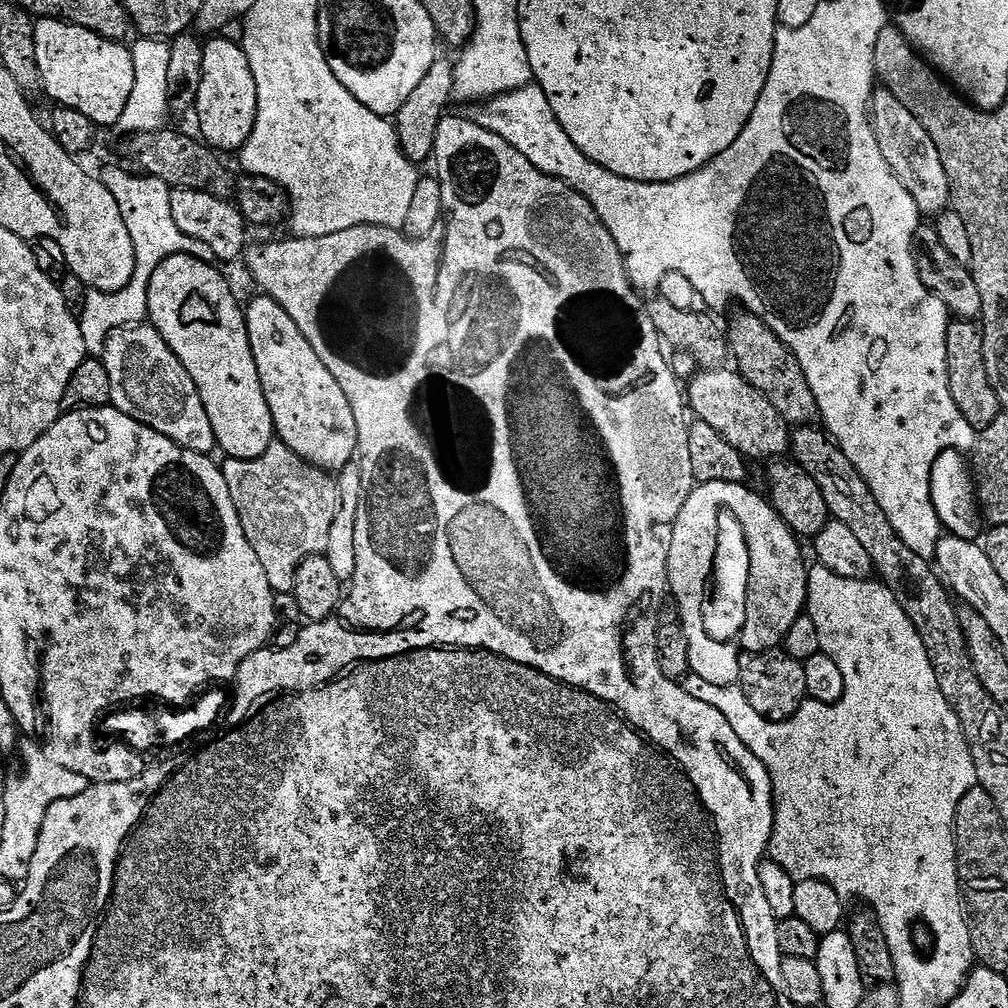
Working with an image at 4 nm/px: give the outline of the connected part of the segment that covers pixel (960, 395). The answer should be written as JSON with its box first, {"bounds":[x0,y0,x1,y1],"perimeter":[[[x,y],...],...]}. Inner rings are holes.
{"bounds":[946,319,1002,433],"perimeter":[[[957,319],[948,325],[946,338],[946,354],[948,355],[948,381],[954,398],[954,406],[962,410],[962,418],[970,422],[977,433],[984,432],[990,422],[997,420],[1002,414],[998,394],[994,394],[994,386],[990,382],[990,374],[986,374],[984,361],[984,330],[979,323]]]}

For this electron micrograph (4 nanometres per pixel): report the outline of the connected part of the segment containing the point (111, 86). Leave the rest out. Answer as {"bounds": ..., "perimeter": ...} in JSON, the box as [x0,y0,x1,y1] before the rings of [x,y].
{"bounds":[34,20,134,129],"perimeter":[[[36,20],[34,30],[34,54],[38,54],[38,70],[43,95],[48,95],[53,105],[61,108],[73,108],[101,129],[119,125],[122,110],[130,102],[130,93],[134,91],[134,58],[131,47],[118,40],[107,40],[77,24],[67,24],[64,20]]]}

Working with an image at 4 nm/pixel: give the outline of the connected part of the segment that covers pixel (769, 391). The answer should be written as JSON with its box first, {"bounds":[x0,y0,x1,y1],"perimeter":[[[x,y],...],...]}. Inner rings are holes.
{"bounds":[726,314,817,426],"perimeter":[[[739,314],[726,324],[726,339],[731,359],[736,359],[735,371],[743,376],[754,390],[758,390],[778,410],[778,414],[792,426],[808,426],[817,419],[814,390],[806,382],[806,374],[798,358],[757,316]],[[813,419],[813,420],[812,420]]]}

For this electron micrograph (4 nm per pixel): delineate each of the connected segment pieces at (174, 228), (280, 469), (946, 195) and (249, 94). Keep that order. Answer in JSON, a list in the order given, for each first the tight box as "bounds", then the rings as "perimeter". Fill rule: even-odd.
[{"bounds":[79,164,217,358],"perimeter":[[[110,164],[98,174],[99,180],[114,195],[118,210],[122,213],[122,220],[130,233],[134,245],[135,268],[134,276],[126,287],[119,292],[94,291],[89,289],[86,306],[79,313],[82,338],[86,343],[88,355],[94,358],[104,353],[105,338],[115,328],[131,327],[133,324],[143,323],[148,317],[148,292],[150,278],[168,257],[189,255],[207,264],[217,261],[214,250],[210,246],[196,241],[189,241],[187,236],[178,229],[178,224],[171,213],[171,188],[156,176],[136,177],[126,174],[117,166]]]},{"bounds":[222,442,340,593],"perimeter":[[[279,442],[270,445],[258,458],[225,459],[222,471],[226,486],[230,486],[230,498],[234,498],[234,510],[238,510],[238,522],[246,534],[246,542],[254,546],[254,554],[258,554],[258,562],[262,562],[262,570],[266,570],[273,593],[291,593],[302,561],[328,551],[330,526],[334,526],[334,518],[340,509],[339,483],[324,469],[306,463],[301,456],[294,454],[294,450]]]},{"bounds":[870,86,952,218],"perimeter":[[[883,86],[873,91],[870,115],[882,158],[886,158],[898,182],[906,186],[921,214],[929,218],[939,216],[949,207],[952,195],[946,166],[942,166],[942,157],[938,155],[938,146],[934,146],[934,138],[926,134],[926,126],[922,126],[922,122],[918,122],[918,118],[914,118],[914,114],[910,114],[910,110],[902,106],[902,102],[898,102],[895,94]]]},{"bounds":[195,38,258,154],"perimeter":[[[219,38],[209,39],[205,43],[202,82],[196,91],[195,112],[196,120],[200,123],[199,135],[208,147],[220,154],[236,154],[244,147],[254,130],[258,114],[258,86],[254,82],[254,70],[250,70],[248,53],[241,45]]]}]

